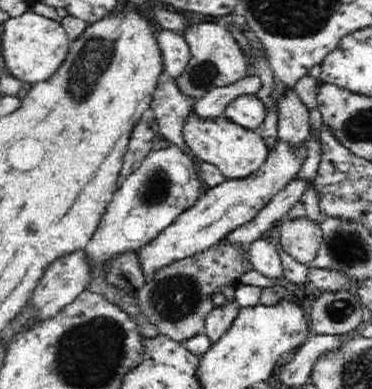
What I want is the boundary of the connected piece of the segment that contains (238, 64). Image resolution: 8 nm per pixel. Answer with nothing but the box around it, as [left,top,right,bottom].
[174,22,249,100]

